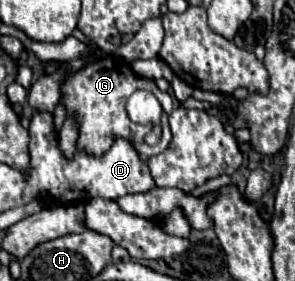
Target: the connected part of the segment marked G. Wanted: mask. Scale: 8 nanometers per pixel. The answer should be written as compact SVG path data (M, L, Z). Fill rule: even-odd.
M101 56L95 58L93 62L85 64L81 70L77 72L67 72L61 84L61 104L67 110L67 116L73 116L77 120L79 126L79 138L77 138L77 150L85 150L87 154L93 156L101 156L105 154L105 150L109 150L109 146L113 146L113 138L127 138L133 148L137 150L139 158L145 162L155 154L161 154L169 142L171 142L171 130L169 130L169 114L173 110L173 100L169 94L161 92L155 84L155 80L151 78L143 78L139 74L133 72L133 68L119 56ZM135 90L149 90L157 96L163 114L161 114L161 128L163 128L163 136L155 146L145 144L145 134L151 132L151 124L135 124L129 120L127 110L125 110L125 102L127 98L135 92Z

